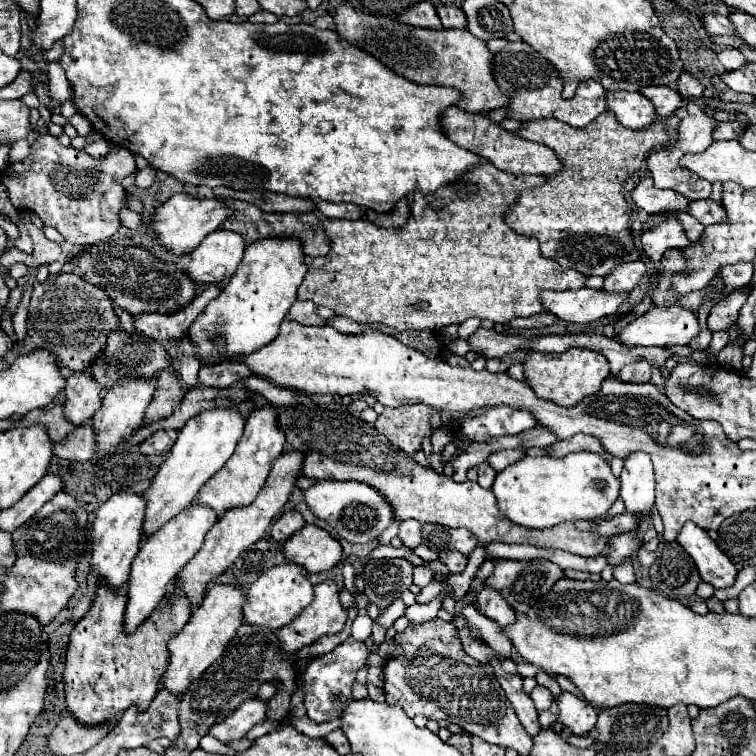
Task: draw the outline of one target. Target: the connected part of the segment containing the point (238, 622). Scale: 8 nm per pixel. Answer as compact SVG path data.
M216 584L216 586L212 586L212 590L206 592L206 598L200 604L200 608L194 610L188 624L168 644L170 660L168 660L164 674L160 678L160 684L168 692L172 692L174 696L182 696L182 692L196 678L200 678L212 662L216 662L222 656L226 644L232 640L236 630L242 626L242 604L244 604L244 600L246 600L244 588L238 588L238 586Z

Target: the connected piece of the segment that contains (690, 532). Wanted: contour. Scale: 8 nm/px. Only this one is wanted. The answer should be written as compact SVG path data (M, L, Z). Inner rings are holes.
M686 522L678 534L678 544L692 556L704 582L714 588L730 588L736 582L738 568L716 546L716 542L694 522Z

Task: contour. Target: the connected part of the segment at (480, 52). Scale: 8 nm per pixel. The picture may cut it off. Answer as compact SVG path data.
M344 2L336 8L334 26L336 26L334 30L342 40L368 52L398 76L414 84L436 84L460 90L462 100L458 102L458 108L466 112L488 112L494 108L502 108L510 102L498 90L498 84L492 78L490 68L492 54L486 48L486 42L466 32L466 28L462 30L414 28L410 24L402 24L384 16L368 14L360 8L354 8L350 2Z

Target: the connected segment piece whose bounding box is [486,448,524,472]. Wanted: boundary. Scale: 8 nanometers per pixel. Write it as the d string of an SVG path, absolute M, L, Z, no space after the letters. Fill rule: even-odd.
M516 448L516 450L498 450L498 452L492 452L486 458L486 464L490 464L496 472L500 472L502 468L506 468L508 464L518 462L520 458L524 458L524 450L522 448Z

